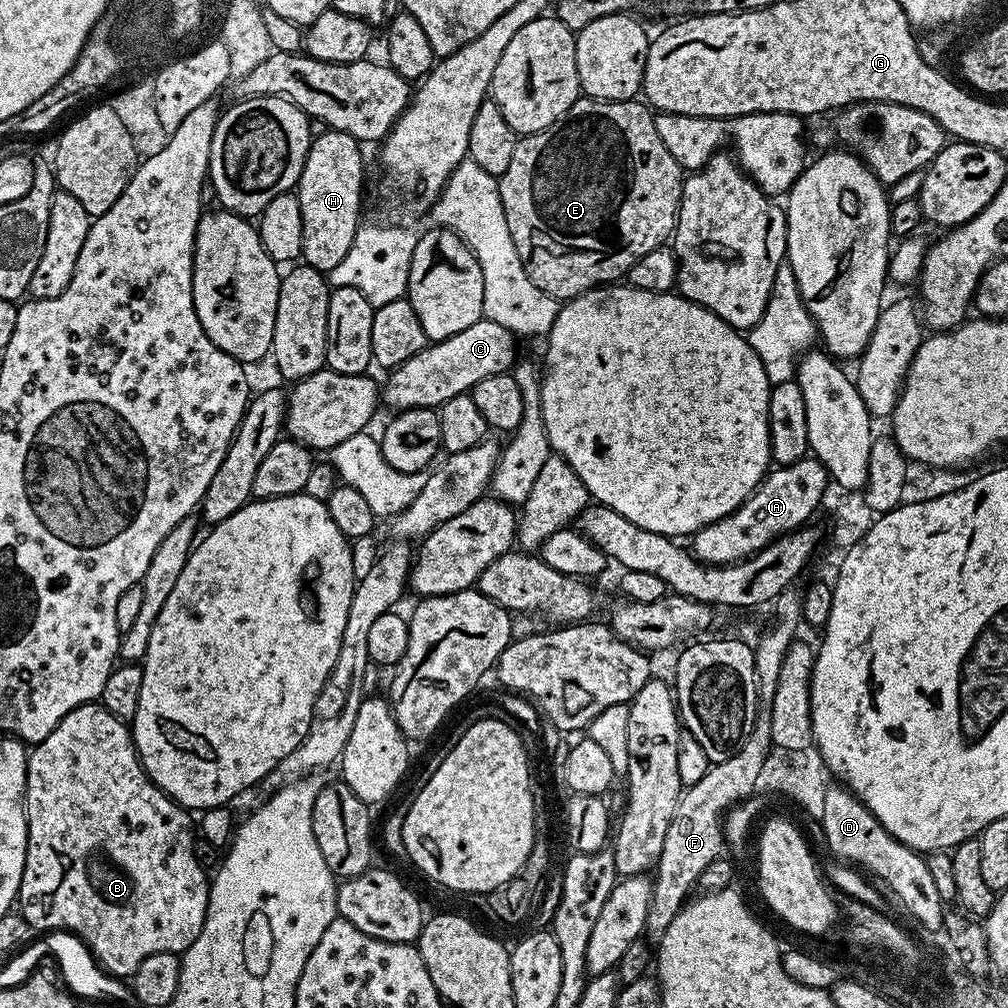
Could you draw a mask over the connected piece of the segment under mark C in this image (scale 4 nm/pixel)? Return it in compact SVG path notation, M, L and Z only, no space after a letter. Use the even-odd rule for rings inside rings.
M482 318L474 326L466 326L458 334L445 340L429 343L414 358L402 362L387 373L388 381L382 384L382 400L392 410L406 408L436 408L445 404L454 394L471 393L473 386L490 374L508 372L517 363L517 337L506 326Z

